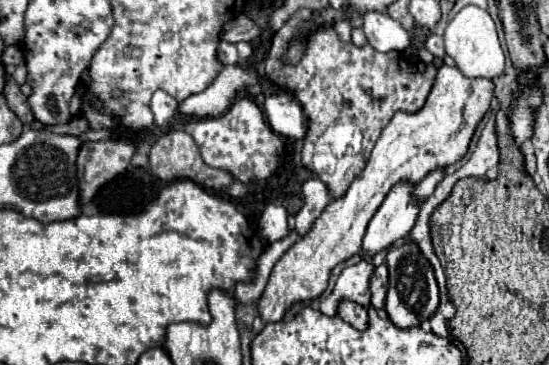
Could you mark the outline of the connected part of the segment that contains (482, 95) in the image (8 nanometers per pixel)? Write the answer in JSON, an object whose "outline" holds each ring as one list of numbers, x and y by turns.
{"outline":[[442,65,438,69,432,91,418,113,398,111,376,141,370,161,354,179,342,199,332,201,316,219,310,235,298,239,274,265,268,285,258,301,260,317,266,323,280,321,284,311,296,301,312,301,322,295,328,285,330,271,356,255,362,247,362,237,372,215,382,205,390,187,402,179,410,183,422,181,432,169,448,167,460,161,470,147,474,131,494,97,490,79,468,79,456,67]]}

